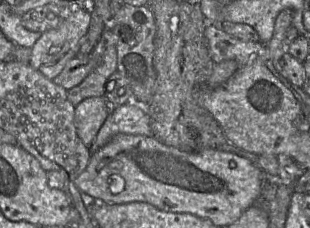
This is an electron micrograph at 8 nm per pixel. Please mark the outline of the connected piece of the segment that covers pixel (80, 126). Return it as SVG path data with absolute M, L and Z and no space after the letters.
M104 96L87 98L75 106L74 126L76 133L89 149L111 108Z

